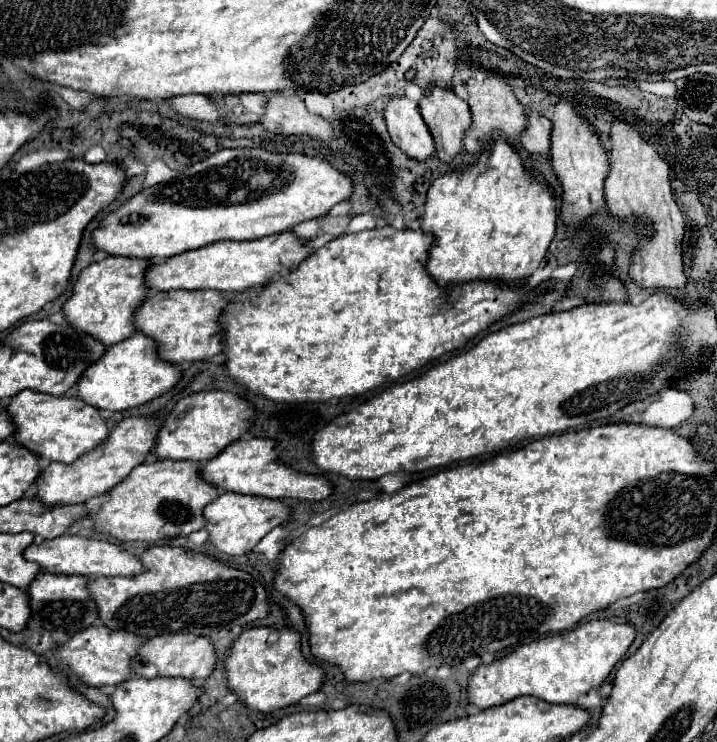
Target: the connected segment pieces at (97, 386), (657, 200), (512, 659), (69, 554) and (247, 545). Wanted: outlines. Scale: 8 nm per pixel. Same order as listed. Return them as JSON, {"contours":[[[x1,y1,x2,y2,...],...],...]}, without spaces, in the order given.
{"contours":[[[142,333,108,347,104,357,90,365,86,373,76,383,78,397,88,405,108,411,124,411,138,405,144,405,164,393,168,393,182,379,182,369,174,363,168,363,158,357,158,345]],[[614,121,610,129,610,139,612,139,612,159,610,159,610,173,604,183,606,205,614,215,622,219,628,219,630,215,646,219,656,231,656,235,650,241,644,241,640,249,634,253,630,275,640,287,660,287,674,291,682,289,686,285,680,261,684,217,670,191,670,179,668,179,670,167,666,159,640,137,634,123]],[[592,619,588,623,580,623,568,633,548,635,546,639,520,645,504,659,480,665,476,673,472,673,468,701,480,709,504,705,520,695,532,695,548,703,576,703,580,695,606,681,614,665,626,655,634,637,636,629,630,623]],[[62,535,56,539,48,539,42,543,32,543,24,557,28,561,36,561,48,573,64,573,64,575,88,575,88,577,112,577,112,575,138,575,144,571,140,559,118,545,102,539,86,539,80,535]],[[222,493,216,501,212,501,206,509,206,531,210,533,210,541,216,549,230,555,250,553,264,535,268,535,274,527,286,523,290,519,290,507,280,499,266,499,256,495,240,495,240,493]]]}

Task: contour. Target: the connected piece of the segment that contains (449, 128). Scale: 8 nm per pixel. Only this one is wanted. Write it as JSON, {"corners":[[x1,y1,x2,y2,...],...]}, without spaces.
{"corners":[[428,87,418,103,420,113,434,137,436,157,450,163,462,153,462,137,470,127,470,107,452,89]]}

